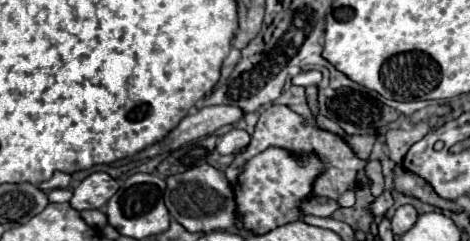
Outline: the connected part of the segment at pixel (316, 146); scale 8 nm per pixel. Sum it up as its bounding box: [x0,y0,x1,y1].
[247,105,367,199]

